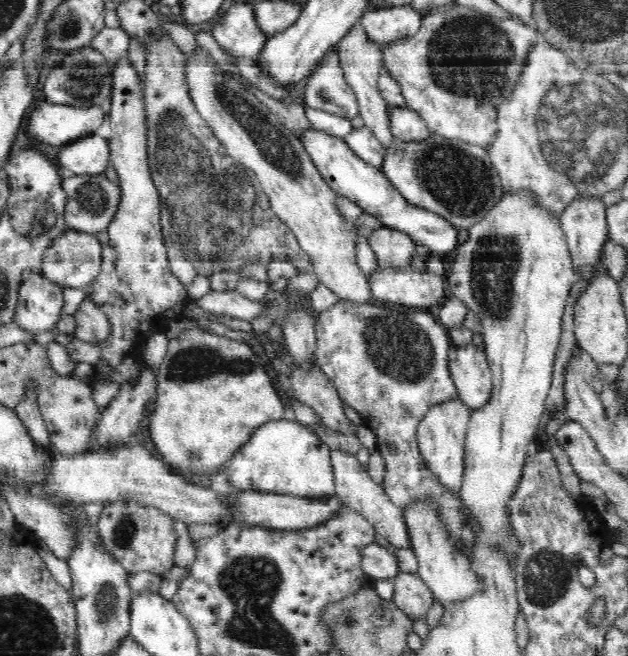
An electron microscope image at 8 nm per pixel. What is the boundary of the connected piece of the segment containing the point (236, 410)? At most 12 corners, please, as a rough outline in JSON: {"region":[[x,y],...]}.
{"region":[[169,340],[150,438],[217,474],[286,412],[255,347]]}

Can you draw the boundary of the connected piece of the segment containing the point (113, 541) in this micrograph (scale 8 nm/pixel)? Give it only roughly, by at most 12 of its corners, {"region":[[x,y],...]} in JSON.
{"region":[[135,499],[103,503],[96,527],[128,573],[174,566],[176,530]]}

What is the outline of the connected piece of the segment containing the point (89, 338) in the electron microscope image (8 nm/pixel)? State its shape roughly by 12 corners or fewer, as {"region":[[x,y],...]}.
{"region":[[86,296],[74,314],[75,340],[100,344],[110,319]]}

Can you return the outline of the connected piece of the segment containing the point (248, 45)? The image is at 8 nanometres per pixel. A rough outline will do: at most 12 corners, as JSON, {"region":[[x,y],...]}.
{"region":[[230,6],[212,23],[231,60],[257,58],[268,36],[253,6]]}

